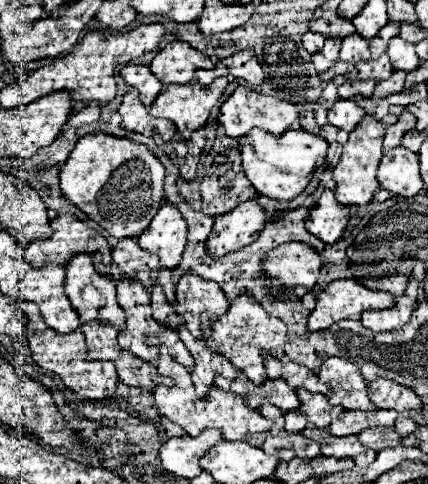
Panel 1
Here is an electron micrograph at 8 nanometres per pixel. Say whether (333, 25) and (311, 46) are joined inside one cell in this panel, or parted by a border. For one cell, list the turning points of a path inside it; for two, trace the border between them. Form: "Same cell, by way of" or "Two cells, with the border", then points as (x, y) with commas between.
Two cells, with the border (309, 29), (312, 32), (317, 32), (319, 33), (319, 35), (324, 36), (325, 39)

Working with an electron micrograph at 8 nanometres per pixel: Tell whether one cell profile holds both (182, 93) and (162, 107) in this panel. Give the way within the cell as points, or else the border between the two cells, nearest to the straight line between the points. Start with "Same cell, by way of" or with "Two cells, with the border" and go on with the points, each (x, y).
Same cell, by way of (168, 97)

